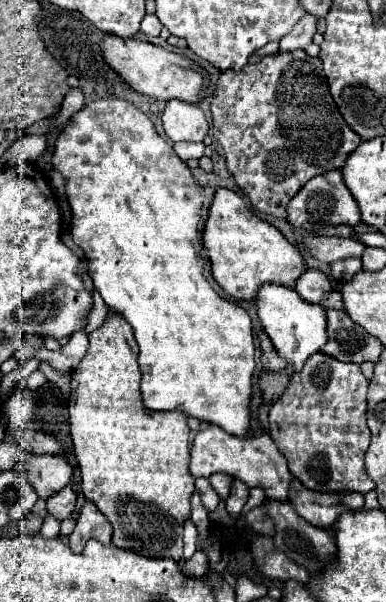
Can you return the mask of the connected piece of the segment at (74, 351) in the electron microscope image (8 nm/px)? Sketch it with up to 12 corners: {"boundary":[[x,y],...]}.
{"boundary":[[85,330],[69,344],[51,352],[37,350],[35,358],[59,372],[73,372],[89,346]]}

